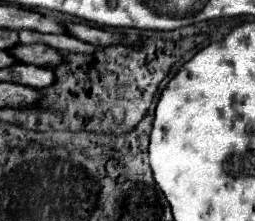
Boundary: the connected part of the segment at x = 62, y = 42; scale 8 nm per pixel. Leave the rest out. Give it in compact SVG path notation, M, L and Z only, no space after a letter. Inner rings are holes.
M30 31L40 43L48 45L48 47L54 47L58 51L70 51L70 53L94 53L96 47L92 47L90 43L82 43L70 35L42 35L42 33L36 33L36 31Z

